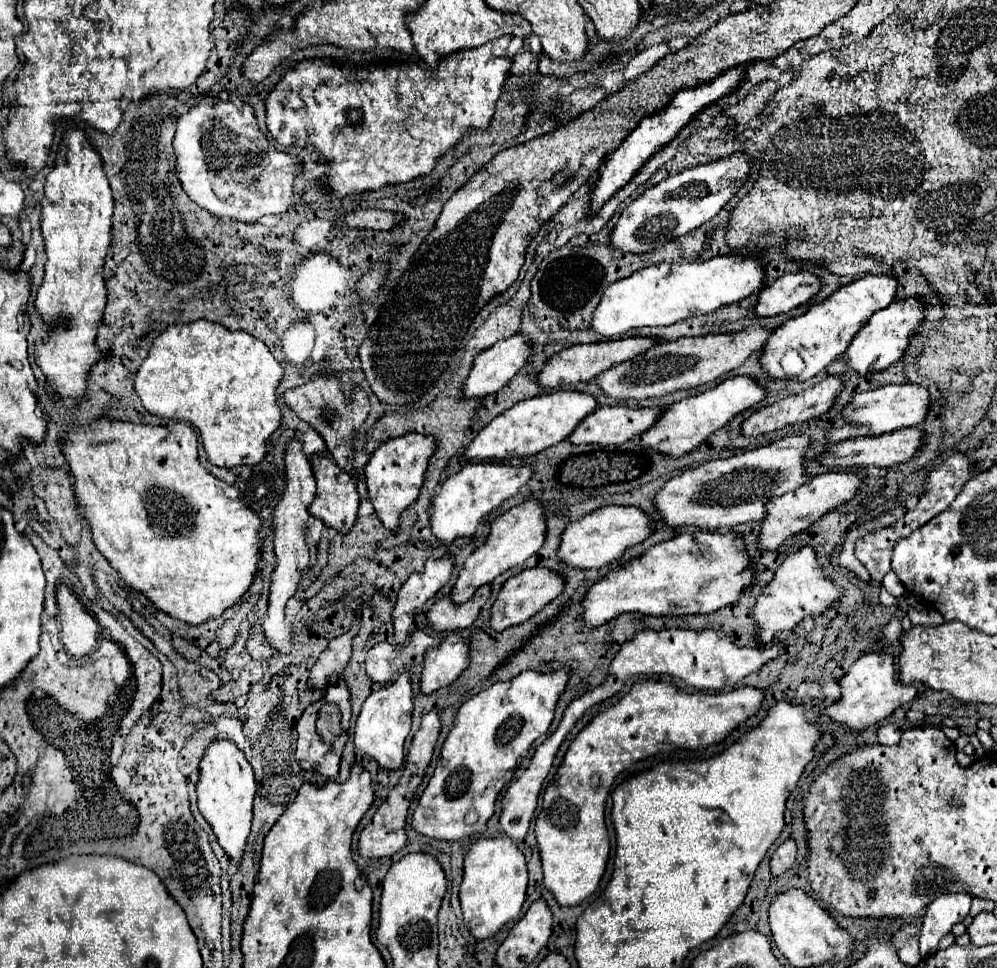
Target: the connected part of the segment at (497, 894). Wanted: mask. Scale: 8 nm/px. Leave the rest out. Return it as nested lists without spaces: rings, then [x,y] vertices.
[[[479,838],[465,856],[463,882],[459,888],[461,910],[467,928],[479,940],[497,934],[509,920],[517,918],[527,892],[527,860],[517,844],[505,838]]]

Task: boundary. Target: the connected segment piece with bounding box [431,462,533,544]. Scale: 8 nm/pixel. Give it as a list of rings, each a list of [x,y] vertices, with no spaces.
[[[471,462],[457,474],[449,476],[443,484],[439,494],[433,498],[433,516],[431,516],[431,530],[439,542],[449,544],[457,536],[473,536],[479,522],[499,508],[505,500],[515,496],[521,486],[529,482],[533,476],[531,466],[505,466],[499,462]]]

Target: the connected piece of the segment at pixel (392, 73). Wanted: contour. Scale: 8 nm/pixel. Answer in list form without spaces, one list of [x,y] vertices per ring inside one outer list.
[[[503,36],[501,40],[497,38],[479,48],[457,52],[451,58],[443,58],[437,70],[423,70],[415,64],[351,70],[349,66],[335,66],[321,60],[301,62],[297,68],[287,70],[277,88],[267,96],[267,130],[271,138],[285,148],[293,144],[313,146],[321,156],[319,160],[329,166],[323,174],[323,188],[337,198],[429,176],[437,166],[437,160],[445,156],[469,130],[489,128],[495,114],[495,102],[499,100],[511,66],[511,60],[505,58],[509,42],[511,36]]]

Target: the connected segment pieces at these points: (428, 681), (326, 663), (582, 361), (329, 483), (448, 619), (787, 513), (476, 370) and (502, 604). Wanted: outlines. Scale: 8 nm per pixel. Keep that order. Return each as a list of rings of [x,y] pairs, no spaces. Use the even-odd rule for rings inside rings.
[[[451,632],[437,648],[425,654],[425,670],[421,678],[421,692],[431,694],[455,682],[469,666],[469,640]]]
[[[355,622],[349,632],[345,632],[343,636],[333,638],[329,642],[329,646],[321,652],[321,656],[315,662],[315,666],[311,670],[311,676],[309,676],[309,686],[311,688],[323,690],[323,688],[329,686],[329,682],[333,682],[333,676],[337,680],[339,674],[343,674],[343,670],[347,668],[349,658],[351,658],[351,644],[353,644],[353,638],[359,632],[359,624],[361,622]]]
[[[629,336],[629,338],[609,340],[609,342],[595,342],[595,344],[577,344],[577,346],[561,350],[561,354],[555,354],[541,370],[539,382],[545,388],[559,388],[565,384],[587,382],[587,380],[597,378],[601,372],[609,370],[615,364],[621,364],[621,362],[627,362],[627,360],[639,356],[639,354],[645,354],[655,344],[657,344],[657,338],[647,338],[647,336]]]
[[[313,456],[311,468],[313,468],[313,476],[317,480],[317,494],[315,494],[313,504],[309,506],[309,512],[315,518],[321,518],[327,526],[337,528],[341,534],[347,534],[351,530],[351,526],[355,524],[357,508],[359,508],[359,494],[355,488],[355,480],[345,470],[341,470],[333,462],[333,458],[327,458],[327,456]]]
[[[485,584],[481,586],[481,594],[477,594],[473,600],[465,604],[453,604],[449,596],[441,598],[431,606],[427,618],[435,630],[463,630],[473,624],[479,610],[487,602],[489,594],[491,594],[491,584]]]
[[[829,472],[829,474],[815,476],[811,482],[807,482],[807,486],[801,486],[801,488],[789,492],[789,494],[779,496],[779,498],[771,498],[771,502],[767,506],[769,514],[761,522],[759,546],[763,550],[777,550],[789,536],[807,530],[821,516],[825,516],[825,514],[837,510],[841,504],[849,502],[857,494],[861,482],[863,482],[861,474],[853,474],[853,472]]]
[[[515,334],[481,352],[465,380],[463,394],[475,398],[499,392],[529,362],[531,348],[533,342],[529,338]]]
[[[531,568],[531,570],[523,570],[521,574],[509,578],[501,592],[497,602],[491,608],[491,626],[493,630],[505,630],[509,626],[521,624],[527,618],[531,618],[533,614],[537,614],[545,604],[549,604],[553,598],[557,598],[565,588],[565,578],[553,570],[547,568]]]

